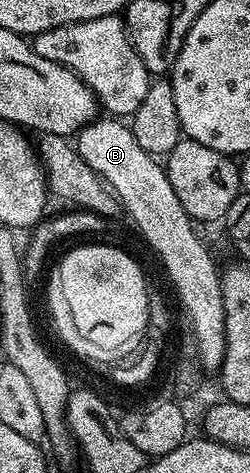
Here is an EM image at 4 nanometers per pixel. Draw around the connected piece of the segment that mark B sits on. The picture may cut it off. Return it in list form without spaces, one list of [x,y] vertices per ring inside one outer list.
[[[96,118],[76,134],[80,158],[84,158],[86,165],[118,197],[119,205],[134,219],[147,246],[166,267],[166,276],[182,303],[181,311],[190,315],[188,328],[194,335],[201,367],[207,373],[217,373],[224,362],[226,349],[226,315],[219,265],[214,265],[213,254],[206,249],[200,233],[193,229],[194,221],[184,206],[180,206],[180,198],[176,198],[176,190],[172,190],[172,182],[168,182],[165,167],[142,149],[140,142],[136,142],[134,131],[121,119],[102,119]]]

